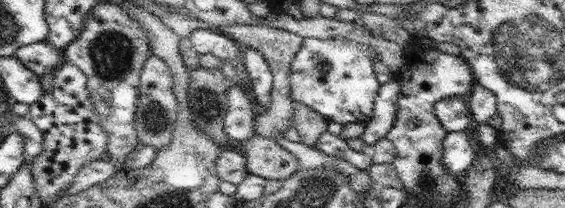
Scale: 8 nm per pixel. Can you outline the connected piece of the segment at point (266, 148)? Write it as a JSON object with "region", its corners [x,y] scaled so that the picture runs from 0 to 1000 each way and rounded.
{"region":[[[451,644],[430,688],[430,745],[441,837],[473,861],[512,861],[536,803],[524,745],[476,659]]]}

